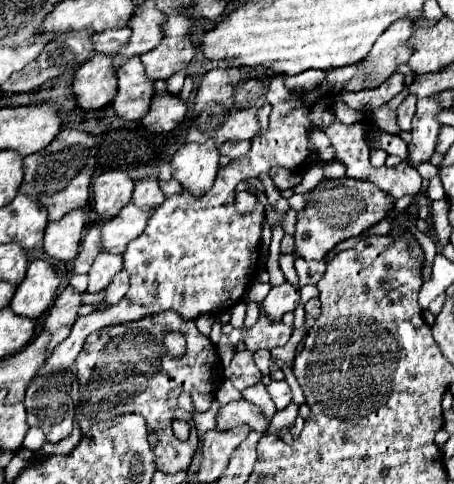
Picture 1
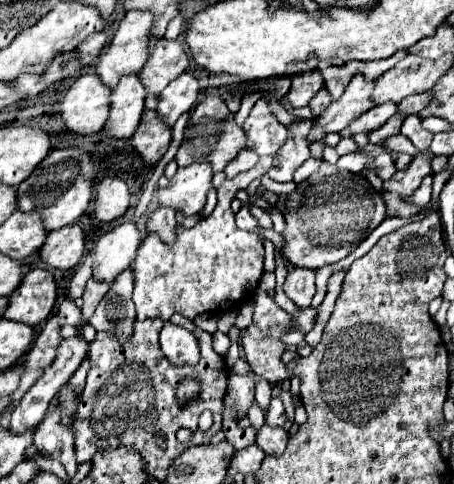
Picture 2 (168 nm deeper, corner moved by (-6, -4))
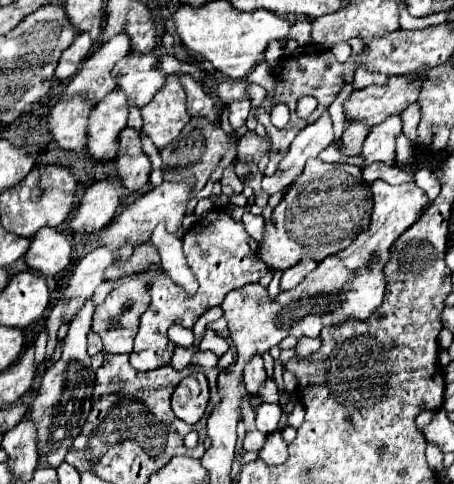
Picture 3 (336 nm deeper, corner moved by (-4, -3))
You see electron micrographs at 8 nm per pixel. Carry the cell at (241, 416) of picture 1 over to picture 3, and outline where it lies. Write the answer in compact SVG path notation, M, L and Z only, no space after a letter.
M276 433L276 435L270 435L266 445L260 449L260 459L264 459L268 465L280 465L288 459L288 445L284 443L282 435Z

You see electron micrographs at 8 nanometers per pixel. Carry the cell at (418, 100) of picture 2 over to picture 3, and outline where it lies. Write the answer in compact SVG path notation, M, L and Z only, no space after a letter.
M388 117L382 125L376 125L376 129L370 129L364 149L362 149L362 169L368 165L382 161L386 165L394 163L394 153L396 153L396 137L402 133L400 117Z

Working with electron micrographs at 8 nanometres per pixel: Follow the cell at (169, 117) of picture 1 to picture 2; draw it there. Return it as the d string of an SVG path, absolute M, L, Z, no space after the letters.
M146 110L132 136L132 146L140 152L146 166L154 166L168 150L170 140L172 128L158 116L156 110Z

